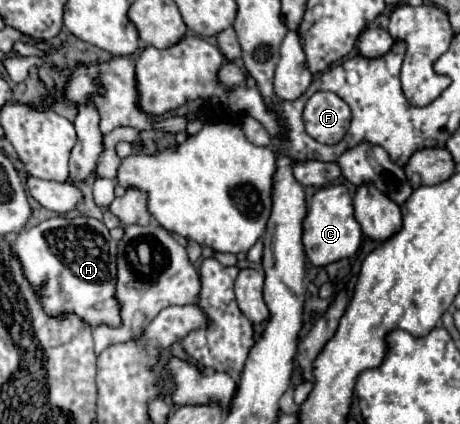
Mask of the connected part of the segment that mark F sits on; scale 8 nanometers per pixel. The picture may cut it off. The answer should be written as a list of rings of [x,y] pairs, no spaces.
[[[315,92],[305,104],[305,130],[321,144],[341,142],[349,122],[351,110],[335,92]]]

